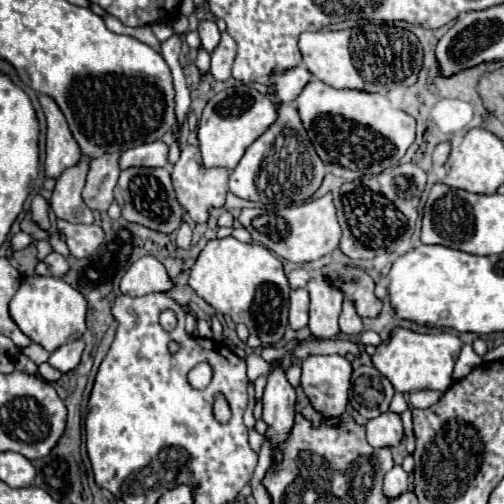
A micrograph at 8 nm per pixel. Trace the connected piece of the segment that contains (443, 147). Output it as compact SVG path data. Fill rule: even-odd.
M444 141L444 143L436 145L434 155L432 155L434 163L436 163L436 165L444 165L444 163L446 163L446 159L448 159L448 153L450 153L450 143L448 143L448 141Z

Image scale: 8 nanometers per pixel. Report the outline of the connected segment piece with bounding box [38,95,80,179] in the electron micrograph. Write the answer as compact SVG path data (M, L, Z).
M40 95L40 105L46 117L46 158L45 171L48 177L58 177L66 167L72 167L80 159L78 143L74 141L62 111L56 101L48 95Z

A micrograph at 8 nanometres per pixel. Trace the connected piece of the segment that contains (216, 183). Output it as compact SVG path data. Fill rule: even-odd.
M184 145L178 163L172 167L172 183L176 189L178 203L184 211L196 221L206 223L208 221L208 209L210 207L224 207L226 193L228 193L228 169L222 167L204 167L200 159L200 149L196 145Z

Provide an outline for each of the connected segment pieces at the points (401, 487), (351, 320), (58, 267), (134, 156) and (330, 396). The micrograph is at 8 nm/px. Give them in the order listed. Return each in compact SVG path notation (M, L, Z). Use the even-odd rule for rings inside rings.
M394 465L384 477L384 497L388 501L396 499L406 489L408 489L408 473L400 465Z
M344 299L344 307L342 307L342 315L340 315L340 331L346 335L356 335L362 333L364 325L362 325L362 317L356 313L356 307L352 303L352 299Z
M52 251L52 253L44 259L44 263L46 263L46 267L50 269L50 273L52 273L54 277L62 277L62 275L68 271L66 259L64 259L60 253L56 253L56 251Z
M162 141L144 143L134 149L128 149L120 157L120 169L128 167L166 167L168 147Z
M310 355L302 363L302 387L310 399L310 403L324 415L332 417L328 423L338 423L340 413L344 413L346 403L348 403L348 389L350 389L350 375L352 375L352 365L342 357L342 355Z

